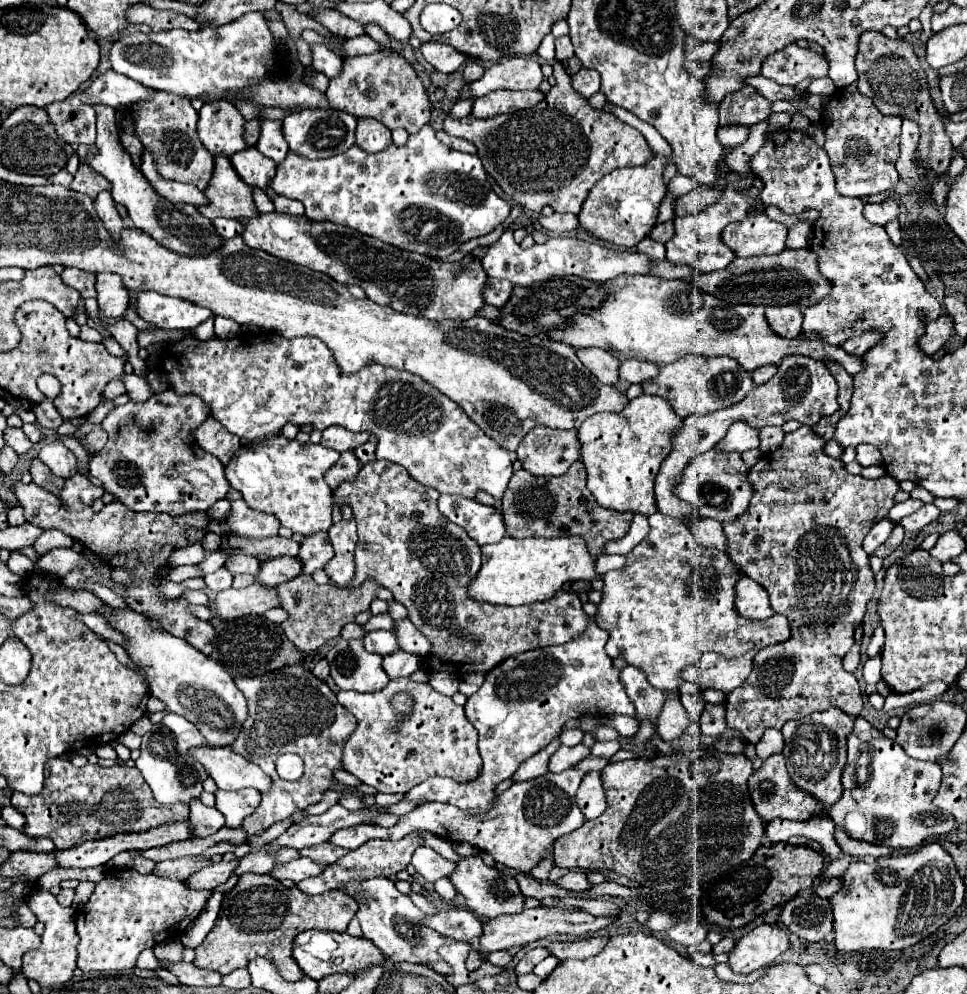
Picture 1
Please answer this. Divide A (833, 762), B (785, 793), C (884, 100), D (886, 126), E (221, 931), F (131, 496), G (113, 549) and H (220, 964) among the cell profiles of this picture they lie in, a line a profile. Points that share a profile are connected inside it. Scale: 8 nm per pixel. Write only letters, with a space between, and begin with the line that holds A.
A
B
C
D
E H
F
G

